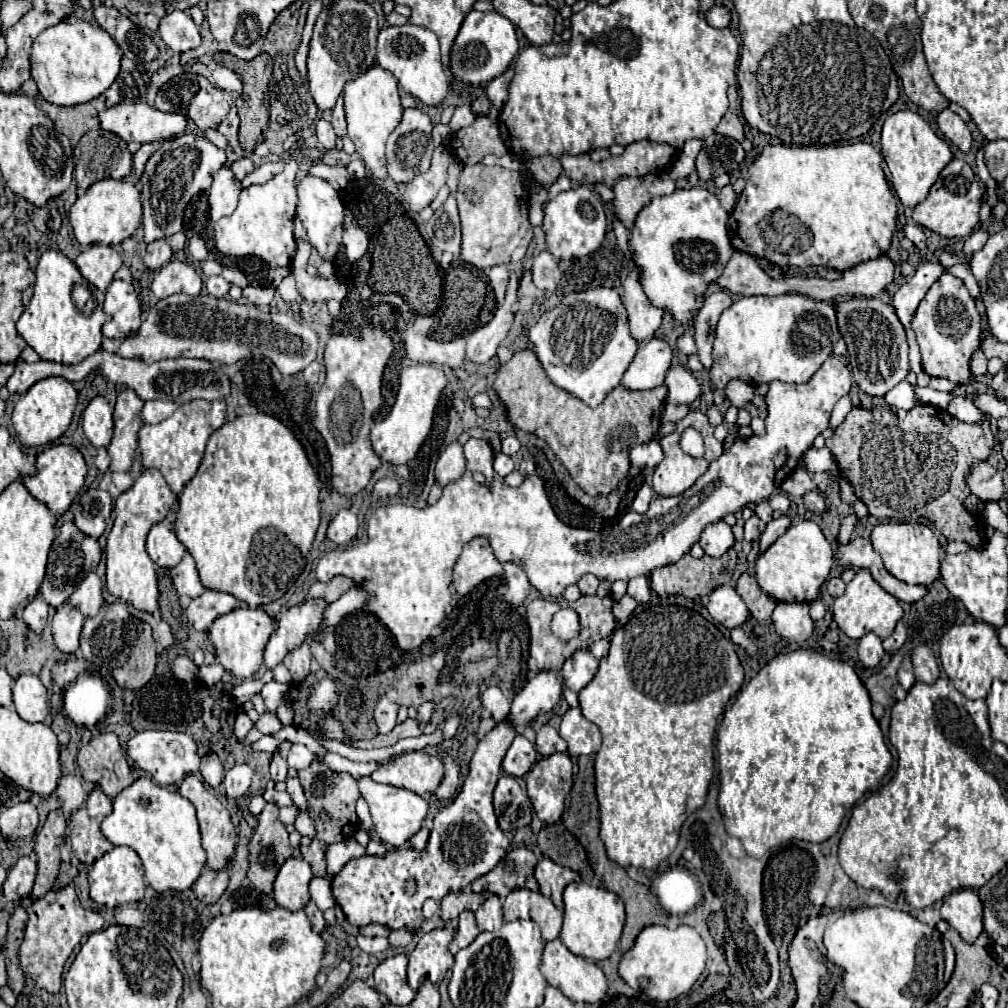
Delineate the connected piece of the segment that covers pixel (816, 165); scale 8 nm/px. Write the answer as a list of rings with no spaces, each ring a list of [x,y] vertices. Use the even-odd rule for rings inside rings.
[[[852,143],[852,145],[820,145],[820,147],[798,147],[798,145],[768,145],[764,147],[764,151],[748,165],[748,173],[746,173],[746,189],[740,193],[734,211],[730,213],[728,219],[728,235],[732,241],[732,247],[736,251],[748,253],[752,257],[758,259],[766,259],[768,263],[776,265],[776,267],[828,267],[828,269],[836,269],[836,271],[846,271],[862,261],[870,261],[876,259],[880,255],[884,255],[890,247],[894,229],[896,229],[896,199],[890,193],[890,187],[886,183],[884,171],[882,171],[882,155],[870,145],[870,143]]]

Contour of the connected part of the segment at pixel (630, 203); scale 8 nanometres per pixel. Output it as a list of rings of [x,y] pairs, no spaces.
[[[662,171],[646,177],[622,177],[612,189],[616,193],[616,215],[630,229],[638,211],[648,205],[652,197],[672,193],[676,181]]]

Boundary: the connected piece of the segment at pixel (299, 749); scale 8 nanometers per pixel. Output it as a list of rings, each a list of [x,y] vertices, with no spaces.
[[[292,745],[290,755],[288,755],[288,767],[294,769],[306,769],[314,759],[314,753],[306,745]]]

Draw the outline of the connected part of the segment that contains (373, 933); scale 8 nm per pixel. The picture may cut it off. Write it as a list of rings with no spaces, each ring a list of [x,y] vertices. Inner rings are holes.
[[[366,925],[360,929],[360,935],[364,935],[364,937],[388,937],[390,931],[382,925]]]

